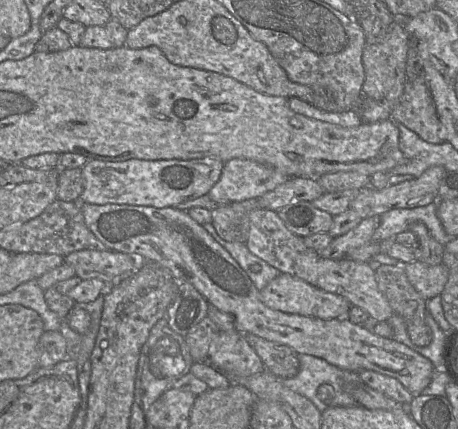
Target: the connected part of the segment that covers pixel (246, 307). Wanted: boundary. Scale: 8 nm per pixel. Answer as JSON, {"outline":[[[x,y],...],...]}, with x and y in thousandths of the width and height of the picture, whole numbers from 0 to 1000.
{"outline":[[[177,473],[175,490],[192,534],[238,583],[266,587],[301,608],[334,608],[365,625],[389,657],[417,660],[456,709],[483,727],[507,734],[515,772],[555,779],[587,795],[635,809],[648,825],[697,832],[758,865],[812,862],[867,883],[902,923],[919,921],[937,897],[950,862],[943,844],[891,807],[854,788],[825,783],[786,758],[766,753],[755,739],[697,744],[648,732],[629,732],[583,716],[568,695],[568,678],[504,592],[483,573],[441,524],[421,513],[404,490],[384,483],[341,485],[279,476]]]}

